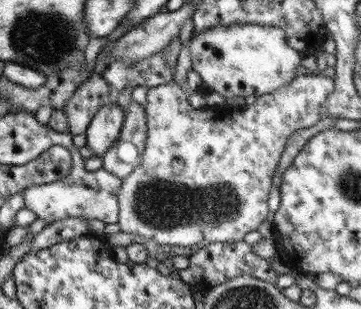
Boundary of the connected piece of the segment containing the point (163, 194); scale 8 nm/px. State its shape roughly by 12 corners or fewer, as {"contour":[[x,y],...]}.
{"contour":[[334,79],[193,109],[146,90],[121,232],[151,245],[239,242],[268,212],[285,140]]}

